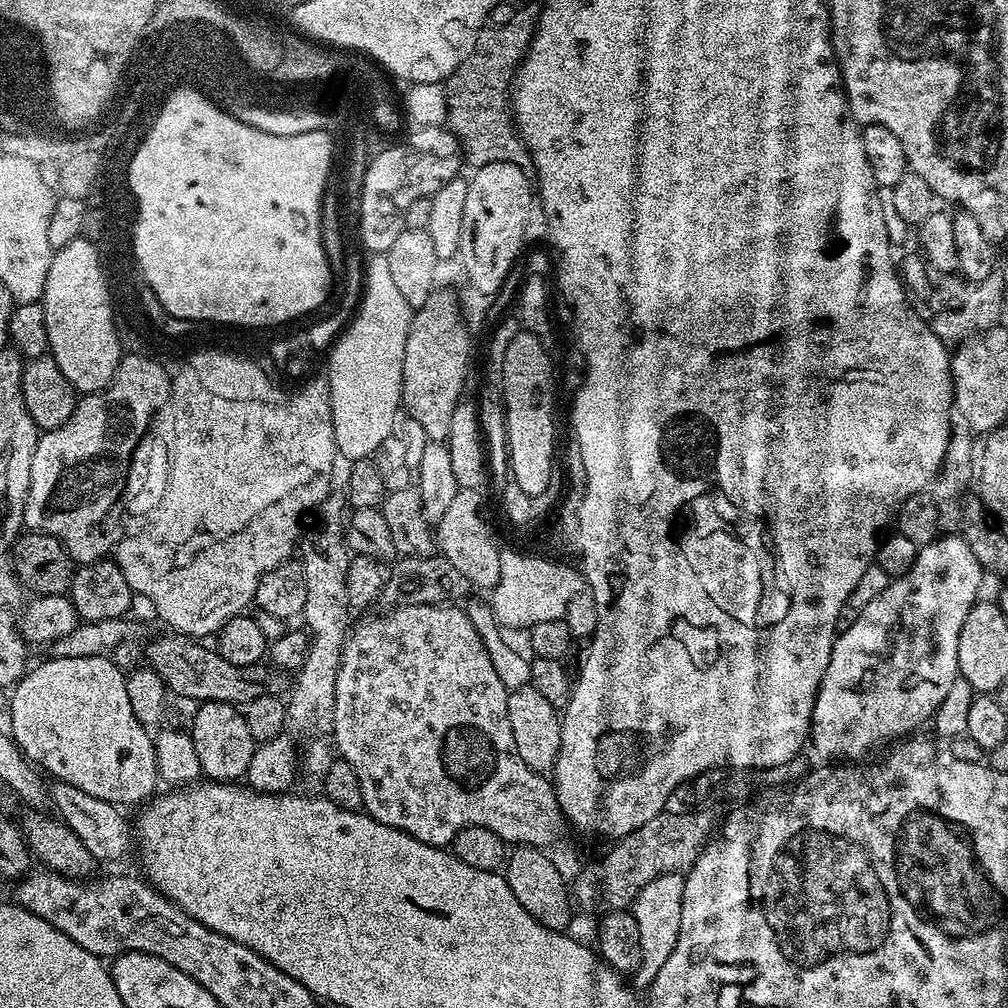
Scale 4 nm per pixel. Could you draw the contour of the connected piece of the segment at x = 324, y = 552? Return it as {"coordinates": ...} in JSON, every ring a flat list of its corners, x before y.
{"coordinates":[[329,491,327,498,315,509,311,517,312,525,309,528,307,525,298,545,306,578,306,606,302,621,304,620,303,627,309,637,304,661,295,673,286,696,287,727,297,732,292,731,298,737,298,744,302,749,303,775,305,772,316,778,324,777,334,759,334,748,330,743,334,718,334,682,338,678,344,641,350,635,350,609,346,594,346,572,350,559,346,529,350,507,347,495,343,491,336,491]]}

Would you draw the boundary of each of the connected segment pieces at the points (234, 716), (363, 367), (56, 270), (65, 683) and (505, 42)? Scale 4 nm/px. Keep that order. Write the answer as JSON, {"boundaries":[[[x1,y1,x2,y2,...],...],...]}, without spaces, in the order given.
{"boundaries":[[[217,700,203,701,197,708,200,709,192,716,190,735,198,753,201,773,209,780,221,782,236,782,244,778,257,742,246,726,243,711,237,705]],[[372,254,363,265,363,293,350,323,331,345,332,357,328,360,328,401,332,407,332,425,336,451,348,462,371,457,380,443,392,433,394,418,402,408,402,358,406,350,406,334,412,325,414,309,402,298,398,286,390,275,387,255]],[[75,243,53,251,42,303,46,314,48,352,54,362,58,362,58,370,66,374,77,393,104,391,116,375,120,357,116,355,116,340,112,340,112,324,108,324,108,296,104,296,104,280,99,280,98,277,96,252,90,251,85,244]],[[52,656,47,659,37,668,35,665,25,672,11,689,10,735,20,751,49,777,52,775,52,778,66,782,70,786,78,786,78,790,86,790,86,794,94,794,94,798,102,798,102,802,110,802,117,806,140,806,153,799,157,791,156,784,158,785,154,736,153,733,148,733,151,731,142,722,138,722,138,718,134,718,130,697,126,695,125,669,120,669,108,656]],[[520,8,516,17,505,24,488,26,480,33,476,40,476,48,454,70,454,74,448,77,444,93,446,94,446,106,448,118,447,131,456,135,462,149,465,161,472,163,473,169,486,166,495,160,510,162,514,166,525,170,532,168,532,154,524,144,524,137,516,131,513,113,510,111,510,93,514,88,516,72,520,69,520,63,524,60,524,54,528,51,528,45,532,43,532,35,536,33,537,9]]]}

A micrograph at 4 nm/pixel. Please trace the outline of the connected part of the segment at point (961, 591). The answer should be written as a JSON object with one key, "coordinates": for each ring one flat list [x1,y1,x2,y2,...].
{"coordinates":[[944,534,930,541,929,544,923,545,916,553,914,566,910,566,910,570,906,574,895,577,886,586,886,590,882,590,882,594,878,594,878,598,874,598,874,602,870,602,870,606,859,609,854,626,850,630,837,635,834,646,830,650,830,662,826,665,826,674,822,674,822,682,818,686,818,694,814,702,814,714,812,715,810,744,811,747,816,747,822,755,836,756,832,758,843,758,848,762,859,761,861,758,867,757,864,756,867,752,872,752,875,748,882,747,883,744,889,743,888,745,891,745,893,742,915,733,919,729,916,727,919,724,927,725,935,716,938,706,942,706,942,698,946,698,950,685,960,676,958,634,962,634,962,622,966,622,966,614,970,614,972,607,978,603,978,597,981,595,981,593,979,594,980,583,986,579,986,573,980,567,978,558,974,558,974,550,970,550,970,546,964,540,963,535,955,535,947,536]]}

